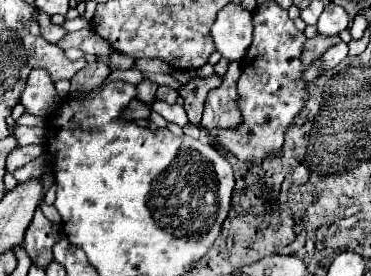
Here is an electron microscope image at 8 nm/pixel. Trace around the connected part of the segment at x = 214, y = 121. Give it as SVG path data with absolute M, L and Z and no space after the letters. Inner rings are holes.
M231 61L227 73L223 75L223 83L217 89L209 91L209 97L205 101L201 127L205 127L205 129L213 129L213 127L231 129L241 123L241 113L235 105L235 101L237 101L235 85L237 85L239 73L241 73L241 65L237 61Z

